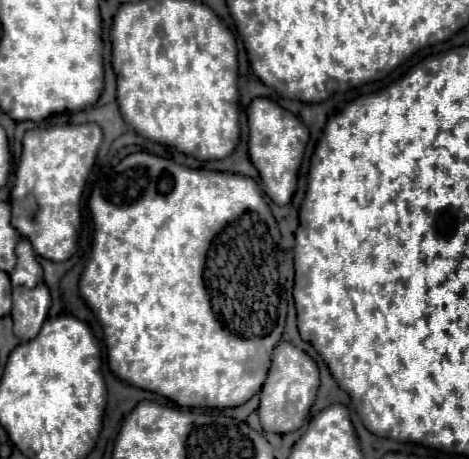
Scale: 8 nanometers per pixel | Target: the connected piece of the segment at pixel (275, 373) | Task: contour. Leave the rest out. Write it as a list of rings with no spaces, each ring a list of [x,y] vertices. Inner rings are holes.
[[[280,341],[280,345],[276,345],[274,349],[266,383],[257,393],[260,396],[257,413],[264,432],[290,433],[300,429],[316,399],[318,385],[320,385],[320,377],[318,377],[316,361],[302,349],[294,347],[292,343]]]

